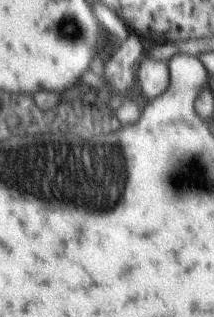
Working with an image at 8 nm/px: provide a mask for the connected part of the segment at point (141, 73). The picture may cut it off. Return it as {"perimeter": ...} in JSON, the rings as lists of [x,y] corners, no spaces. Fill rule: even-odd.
{"perimeter":[[[145,55],[139,64],[137,77],[139,92],[153,100],[162,95],[171,84],[169,62],[158,61]]]}

